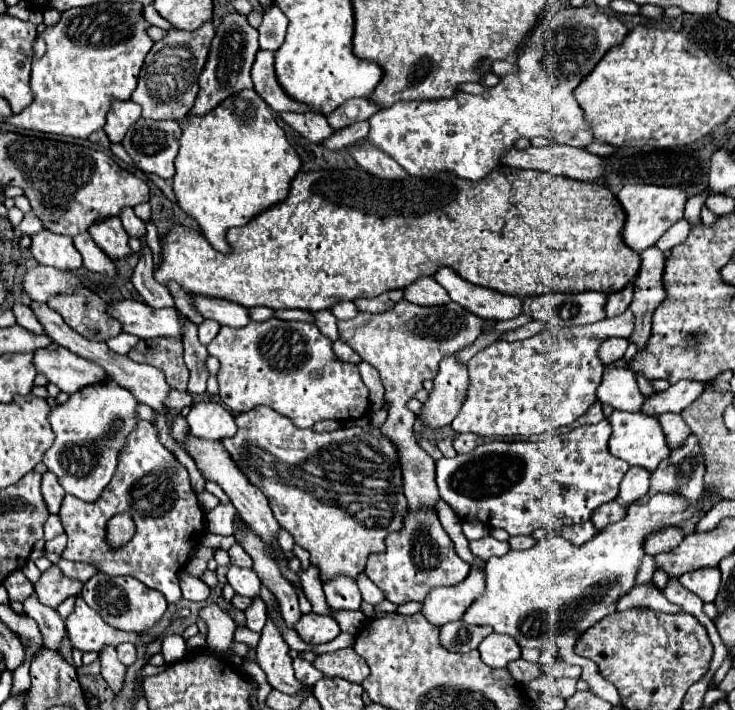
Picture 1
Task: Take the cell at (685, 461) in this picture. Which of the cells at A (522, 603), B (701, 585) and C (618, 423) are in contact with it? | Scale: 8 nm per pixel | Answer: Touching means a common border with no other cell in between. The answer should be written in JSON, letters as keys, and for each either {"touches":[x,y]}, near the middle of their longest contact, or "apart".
{"A":{"touches":[672,493]},"B":"apart","C":{"touches":[660,462]}}

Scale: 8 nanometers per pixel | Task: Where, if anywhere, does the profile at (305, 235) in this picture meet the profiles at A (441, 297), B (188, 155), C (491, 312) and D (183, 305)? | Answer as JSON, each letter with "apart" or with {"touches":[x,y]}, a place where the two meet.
{"A":{"touches":[418,278]},"B":{"touches":[243,224]},"C":{"touches":[474,283]},"D":{"touches":[180,286]}}

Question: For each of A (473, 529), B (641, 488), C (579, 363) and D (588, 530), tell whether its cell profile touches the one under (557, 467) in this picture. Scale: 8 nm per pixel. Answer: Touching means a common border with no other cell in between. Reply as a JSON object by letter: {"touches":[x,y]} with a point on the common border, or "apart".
{"A":{"touches":[477,521]},"B":{"touches":[620,482]},"C":{"touches":[498,439]},"D":{"touches":[573,524]}}

